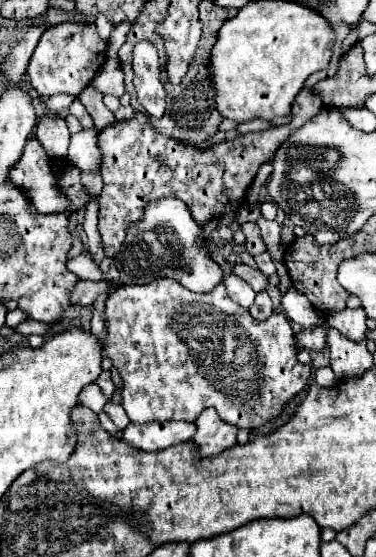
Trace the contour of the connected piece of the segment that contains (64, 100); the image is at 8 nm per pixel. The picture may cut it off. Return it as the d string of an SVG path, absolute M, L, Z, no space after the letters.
M56 94L56 96L50 96L50 98L44 98L44 108L46 108L46 112L52 112L52 114L66 114L66 110L70 108L70 104L74 100L76 100L74 96Z

